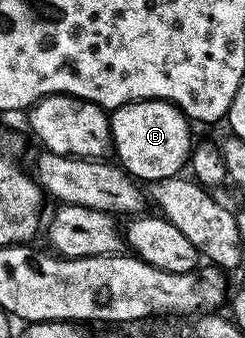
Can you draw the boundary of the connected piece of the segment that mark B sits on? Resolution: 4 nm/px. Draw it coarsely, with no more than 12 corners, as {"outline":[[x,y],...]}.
{"outline":[[173,102],[109,111],[113,153],[149,184],[183,173],[192,122]]}

